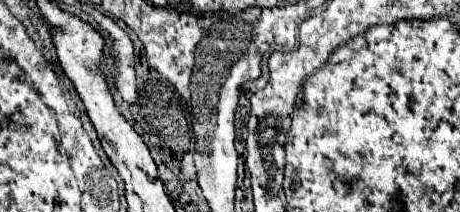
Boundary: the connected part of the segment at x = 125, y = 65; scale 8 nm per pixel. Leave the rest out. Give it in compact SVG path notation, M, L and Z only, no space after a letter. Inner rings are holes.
M103 21L103 31L107 31L113 39L113 55L115 55L115 65L117 65L117 89L119 95L135 105L139 101L137 93L137 75L135 75L135 55L133 55L133 43L129 35L115 23L115 21Z

